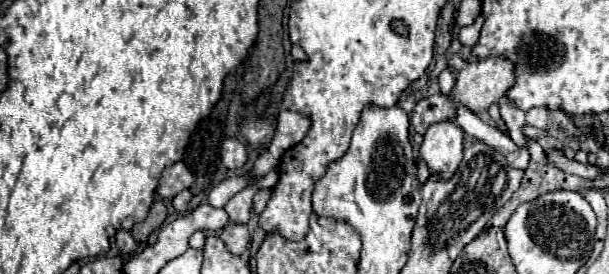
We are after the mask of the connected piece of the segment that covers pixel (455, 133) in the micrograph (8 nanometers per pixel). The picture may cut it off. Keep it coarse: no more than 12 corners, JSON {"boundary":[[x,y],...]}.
{"boundary":[[431,125],[419,155],[439,179],[463,159],[463,131]]}

